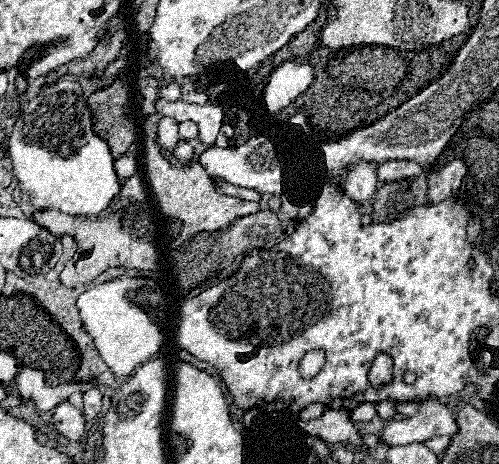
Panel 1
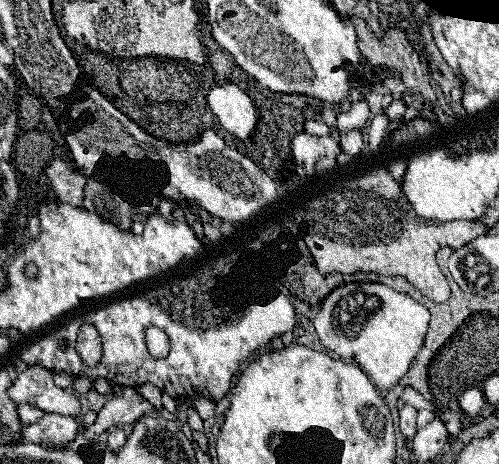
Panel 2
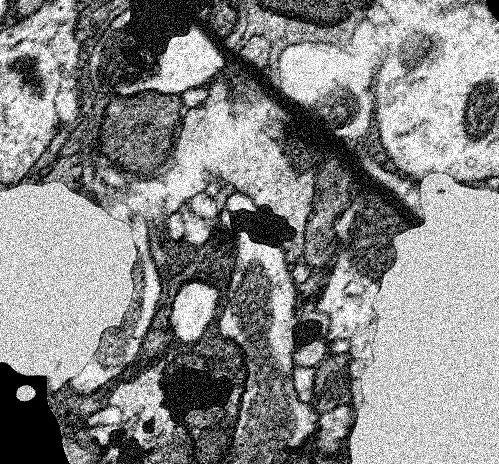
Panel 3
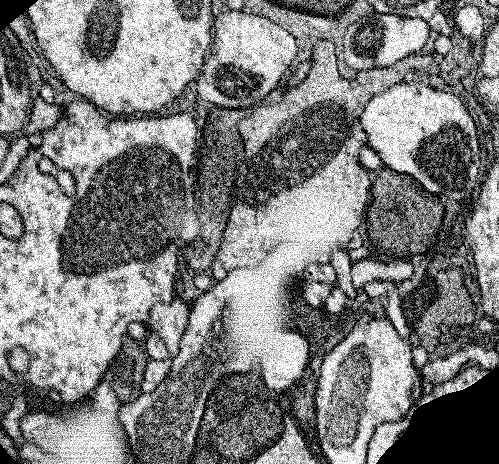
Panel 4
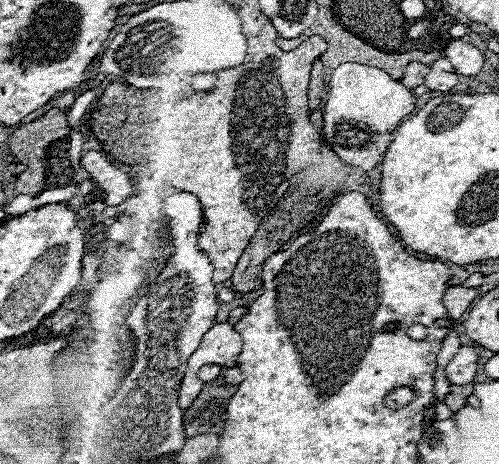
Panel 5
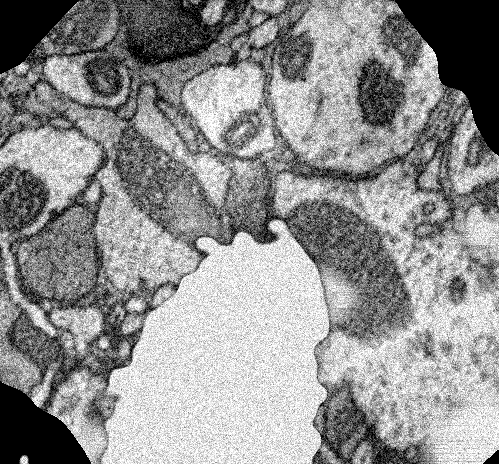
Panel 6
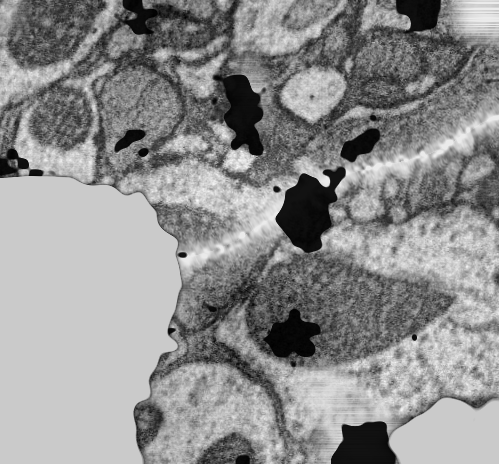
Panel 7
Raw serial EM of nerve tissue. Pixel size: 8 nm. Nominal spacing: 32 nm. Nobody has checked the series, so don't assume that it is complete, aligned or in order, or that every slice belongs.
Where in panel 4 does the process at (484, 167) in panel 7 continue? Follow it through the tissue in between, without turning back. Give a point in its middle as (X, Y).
(106, 403)

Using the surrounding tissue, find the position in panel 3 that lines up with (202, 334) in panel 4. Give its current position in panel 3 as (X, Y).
(275, 324)

